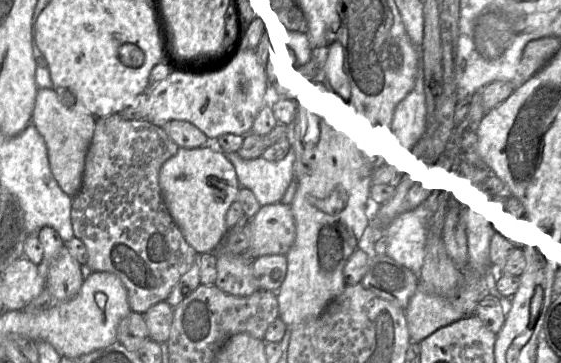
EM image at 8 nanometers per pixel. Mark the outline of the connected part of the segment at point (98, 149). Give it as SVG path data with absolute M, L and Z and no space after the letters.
M119 113L97 118L86 153L82 187L72 199L71 223L74 236L87 248L86 265L93 272L117 275L127 290L131 311L137 313L144 314L158 302L166 301L181 276L198 261L199 254L186 241L170 215L159 186L161 167L179 147L163 126L147 119L126 119Z

